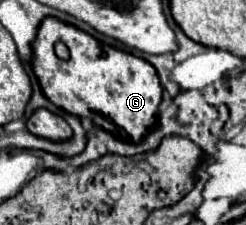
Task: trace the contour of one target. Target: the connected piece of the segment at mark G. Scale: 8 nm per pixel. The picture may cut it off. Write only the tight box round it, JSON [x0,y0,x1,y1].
[30,17,162,143]

